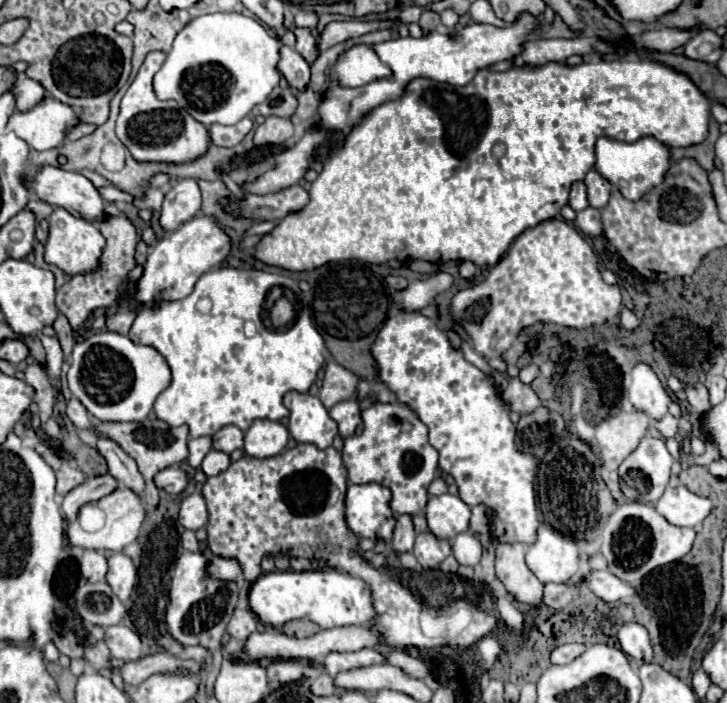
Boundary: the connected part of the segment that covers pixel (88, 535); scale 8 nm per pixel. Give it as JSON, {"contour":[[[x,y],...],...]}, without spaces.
{"contour":[[[116,489],[112,495],[106,495],[104,499],[96,501],[96,507],[102,511],[102,521],[96,523],[96,527],[84,527],[80,523],[80,515],[76,521],[68,525],[68,541],[72,547],[82,547],[82,549],[98,549],[98,551],[122,551],[126,545],[130,545],[144,523],[144,505],[142,499],[132,493],[130,489]]]}

